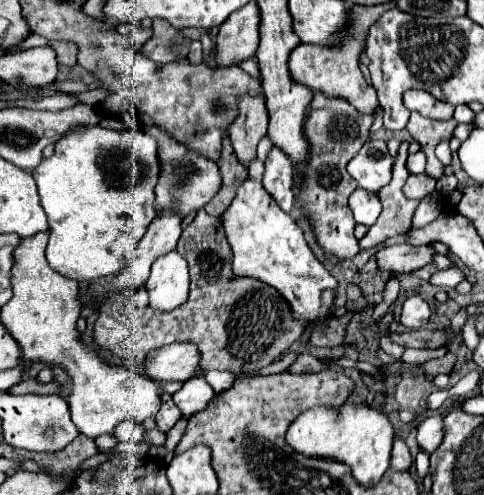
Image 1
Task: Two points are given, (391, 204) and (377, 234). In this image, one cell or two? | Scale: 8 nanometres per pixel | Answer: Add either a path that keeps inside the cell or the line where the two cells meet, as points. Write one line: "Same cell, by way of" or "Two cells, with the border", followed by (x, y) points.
Same cell, by way of (384, 219)

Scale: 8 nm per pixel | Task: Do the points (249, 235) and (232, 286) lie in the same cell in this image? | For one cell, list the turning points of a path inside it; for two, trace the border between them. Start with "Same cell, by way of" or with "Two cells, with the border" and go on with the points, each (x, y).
Two cells, with the border (219, 217), (233, 253), (232, 271), (234, 275), (251, 277), (275, 287), (285, 297), (289, 306), (292, 307), (292, 313), (297, 318), (305, 320)

